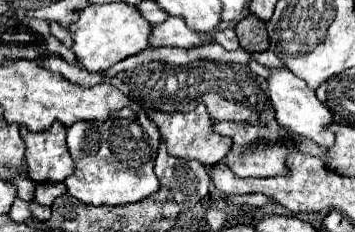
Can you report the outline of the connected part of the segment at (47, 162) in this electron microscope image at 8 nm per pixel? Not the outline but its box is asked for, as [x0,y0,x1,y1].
[21,122,73,182]

